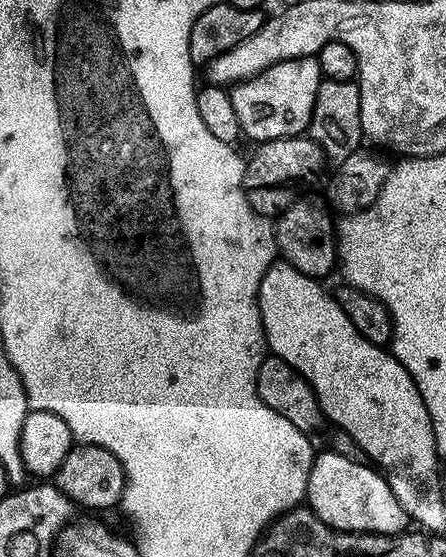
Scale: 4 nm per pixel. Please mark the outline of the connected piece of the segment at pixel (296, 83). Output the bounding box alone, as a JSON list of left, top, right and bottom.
[230,55,325,144]

